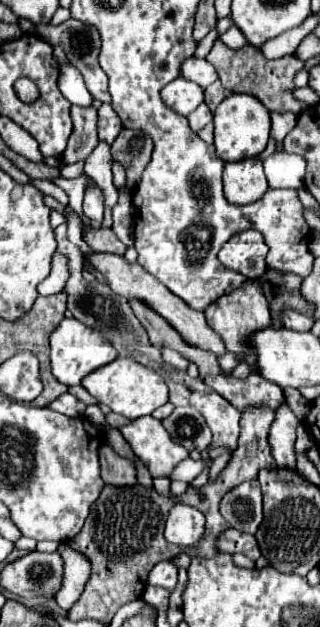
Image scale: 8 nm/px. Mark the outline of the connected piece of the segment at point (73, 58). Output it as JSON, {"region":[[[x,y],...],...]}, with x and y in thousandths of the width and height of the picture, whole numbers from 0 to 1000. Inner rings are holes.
{"region":[[[222,27],[222,30],[197,33],[191,40],[109,40],[109,53],[116,53],[122,59],[134,59],[147,69],[159,69],[159,72],[191,72],[191,75],[197,75],[197,81],[203,81],[216,100],[234,104],[234,107],[253,113],[253,120],[266,123],[266,136],[272,136],[278,148],[284,148],[297,158],[309,158],[309,161],[322,161],[322,164],[341,164],[341,161],[347,161],[347,155],[341,155],[341,148],[334,148],[334,120],[322,116],[322,110],[316,110],[316,104],[309,104],[316,59],[309,59],[309,49],[291,46],[291,40],[272,40],[272,37],[259,37],[259,33],[234,33],[234,30]]]}

